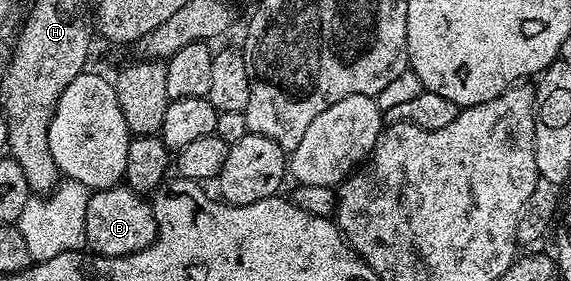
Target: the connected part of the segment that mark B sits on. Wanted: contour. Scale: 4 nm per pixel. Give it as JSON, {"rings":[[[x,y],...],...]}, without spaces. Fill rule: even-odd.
{"rings":[[[125,184],[96,189],[89,200],[89,208],[85,208],[86,249],[102,258],[120,258],[152,246],[159,229],[152,203],[147,201],[144,195]]]}

